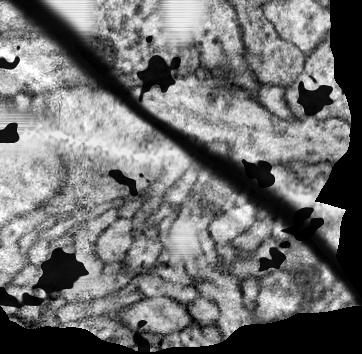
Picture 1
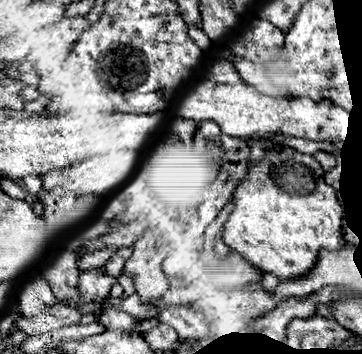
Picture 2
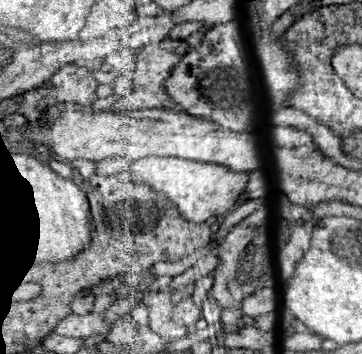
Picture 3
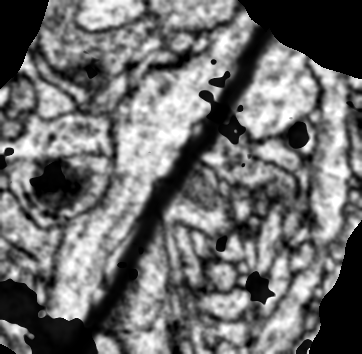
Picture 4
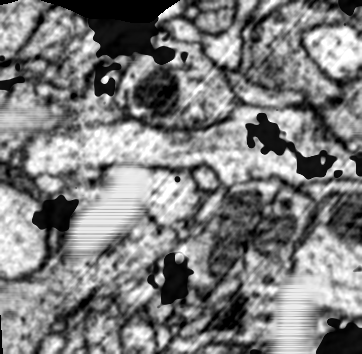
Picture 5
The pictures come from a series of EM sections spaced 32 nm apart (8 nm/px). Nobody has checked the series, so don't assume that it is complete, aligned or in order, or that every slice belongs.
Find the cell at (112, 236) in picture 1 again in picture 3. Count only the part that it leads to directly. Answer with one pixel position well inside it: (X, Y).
(160, 303)

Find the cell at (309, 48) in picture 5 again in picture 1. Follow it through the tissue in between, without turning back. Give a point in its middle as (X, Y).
(302, 20)

